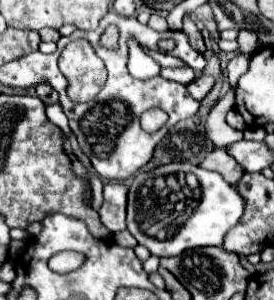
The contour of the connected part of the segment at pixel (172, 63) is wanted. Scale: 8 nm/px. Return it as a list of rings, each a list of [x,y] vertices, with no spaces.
[[[143,49],[147,55],[149,55],[151,58],[155,59],[161,67],[182,67],[186,64],[178,59],[174,58],[169,54],[161,53],[159,51],[152,51],[149,49]]]

